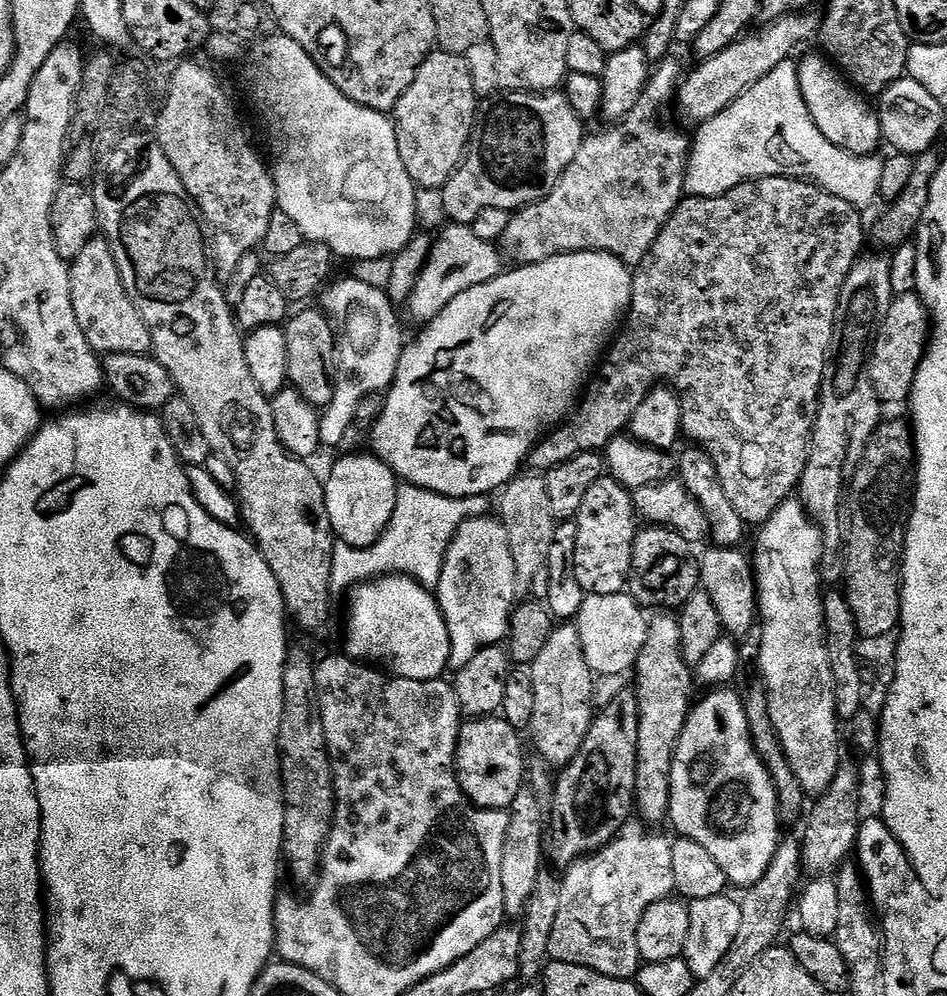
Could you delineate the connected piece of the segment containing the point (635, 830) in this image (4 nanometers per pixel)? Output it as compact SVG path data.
M629 819L622 825L620 832L605 848L583 856L567 865L561 884L561 901L558 907L558 918L551 931L548 955L552 960L570 962L586 966L598 974L613 976L615 980L632 980L641 966L638 950L638 922L642 914L654 902L669 899L675 893L674 869L672 863L672 840L664 837L660 830L653 830L639 819Z

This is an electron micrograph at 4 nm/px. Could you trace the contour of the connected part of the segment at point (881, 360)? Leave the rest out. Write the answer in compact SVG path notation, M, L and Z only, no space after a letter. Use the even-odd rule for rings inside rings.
M919 295L896 296L886 318L880 323L880 329L872 342L872 351L868 358L868 373L874 386L874 394L881 405L900 404L912 395L914 378L924 353L928 350L930 339L930 317L924 301Z

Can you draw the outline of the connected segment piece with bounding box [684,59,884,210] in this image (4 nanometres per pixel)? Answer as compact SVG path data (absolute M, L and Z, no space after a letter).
M795 59L774 66L746 94L695 129L684 186L688 196L721 196L747 180L790 176L819 184L824 191L867 210L880 196L884 160L879 155L855 156L834 146L818 130L798 86Z

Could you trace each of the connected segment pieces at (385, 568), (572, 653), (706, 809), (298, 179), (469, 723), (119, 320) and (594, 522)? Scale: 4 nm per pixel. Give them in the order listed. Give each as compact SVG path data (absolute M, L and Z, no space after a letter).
M404 482L398 490L394 518L369 548L337 543L332 549L332 587L351 589L381 576L409 576L423 588L434 590L440 581L444 559L462 522L489 515L488 496L443 496Z
M560 622L553 627L550 638L546 638L546 646L542 646L542 654L534 658L530 673L534 688L530 735L541 756L539 759L553 769L562 770L576 757L578 750L582 750L582 742L586 742L586 734L594 719L594 674L586 662L582 638L575 623Z
M728 686L717 687L708 692L709 696L700 701L697 699L691 705L672 759L668 814L670 824L677 828L680 836L698 842L698 846L706 849L714 862L722 866L722 874L726 874L729 885L737 884L740 890L747 890L766 874L766 866L782 839L782 821L776 809L776 791L770 782L770 774L752 745L741 693L731 690Z
M283 34L275 35L276 36L270 37L269 40L261 39L259 42L256 42L261 42L261 44L256 44L253 46L252 53L248 56L248 65L244 68L244 76L248 79L248 92L252 95L252 104L256 107L256 112L260 115L260 120L264 123L265 130L268 131L268 148L272 151L272 160L270 156L270 171L272 173L272 177L274 178L274 186L276 187L276 203L279 211L290 214L290 219L293 220L293 222L295 222L298 226L298 230L302 230L305 241L314 244L325 244L325 246L332 252L333 257L340 258L340 256L345 256L346 259L352 260L351 262L359 262L366 259L382 259L384 257L392 258L397 252L404 249L412 240L412 237L418 232L418 221L416 218L416 194L418 189L416 187L416 183L414 183L414 181L410 178L410 174L406 174L406 166L402 166L402 154L398 154L398 138L396 137L395 123L393 123L393 121L389 119L385 113L376 112L373 109L368 109L364 105L359 105L358 102L351 101L350 98L348 98L346 94L344 94L342 90L340 90L338 86L336 86L334 82L332 82L330 78L328 78L326 74L318 68L310 54L308 54L306 50L298 44L298 42Z
M499 715L482 716L479 718L468 718L460 725L460 737L456 743L456 771L460 777L460 788L468 795L468 799L472 801L477 808L499 808L501 810L508 810L517 798L520 791L526 788L526 765L524 766L524 744L520 741L521 733L516 731L514 726L507 723L504 718Z
M94 238L86 242L82 254L70 264L70 298L74 306L74 318L86 334L86 342L98 354L142 354L152 351L152 335L118 270L114 260L114 250L107 239Z
M606 474L590 486L575 522L577 549L574 550L574 572L582 590L589 596L624 592L628 587L628 576L632 573L632 547L638 531L632 492Z

